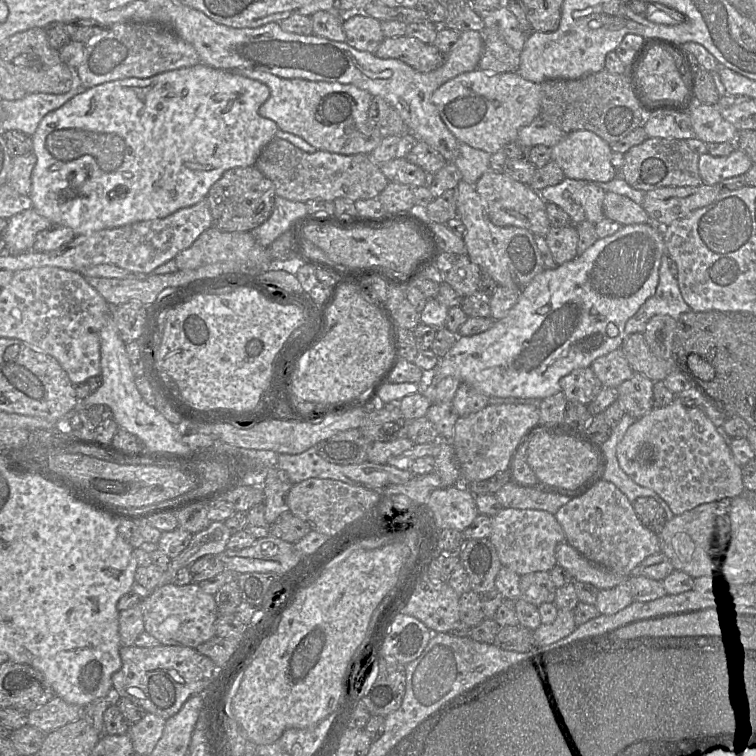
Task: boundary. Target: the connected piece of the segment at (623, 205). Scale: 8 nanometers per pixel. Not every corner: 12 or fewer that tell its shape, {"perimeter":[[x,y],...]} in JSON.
{"perimeter":[[606,192],[603,213],[621,225],[650,222],[644,208]]}

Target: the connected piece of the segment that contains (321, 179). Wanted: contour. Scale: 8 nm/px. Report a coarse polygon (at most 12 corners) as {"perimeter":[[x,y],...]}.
{"perimeter":[[275,136],[253,166],[276,195],[378,198],[390,181],[370,154],[307,153]]}

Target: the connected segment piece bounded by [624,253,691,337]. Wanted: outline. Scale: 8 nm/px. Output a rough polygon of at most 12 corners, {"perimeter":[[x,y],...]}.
{"perimeter":[[668,255],[661,259],[656,293],[626,322],[625,335],[643,333],[655,315],[677,320],[690,310]]}

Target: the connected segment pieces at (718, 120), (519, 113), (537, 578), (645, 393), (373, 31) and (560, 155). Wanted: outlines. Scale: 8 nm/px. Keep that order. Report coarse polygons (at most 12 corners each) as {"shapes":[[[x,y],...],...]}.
{"shapes":[[[697,103],[689,113],[696,138],[735,142],[739,131],[716,105]],[[462,73],[431,100],[459,143],[493,154],[540,114],[540,83]],[[549,572],[520,575],[520,599],[553,603],[556,587]],[[634,374],[616,388],[617,401],[638,420],[653,408],[653,384]],[[345,15],[346,42],[374,53],[385,39],[381,21]],[[572,131],[552,149],[566,178],[606,183],[617,177],[611,145]]]}

